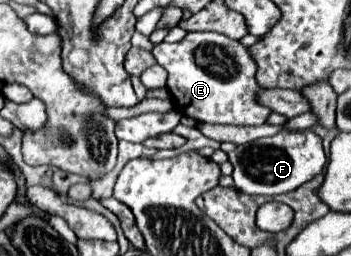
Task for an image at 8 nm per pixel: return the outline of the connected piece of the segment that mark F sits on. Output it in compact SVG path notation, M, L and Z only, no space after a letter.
M309 129L279 131L273 137L263 137L245 145L237 145L233 151L227 153L227 159L233 165L235 187L249 195L289 193L319 175L327 163L321 137Z

